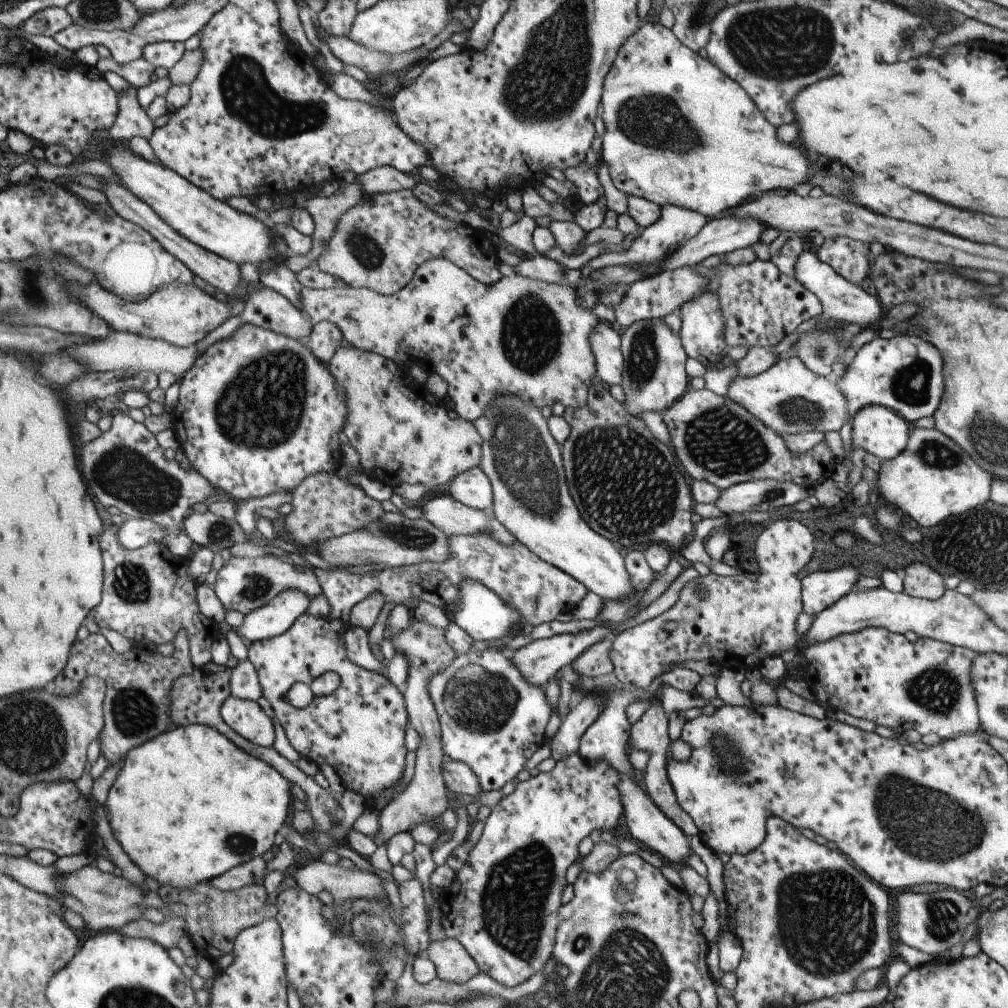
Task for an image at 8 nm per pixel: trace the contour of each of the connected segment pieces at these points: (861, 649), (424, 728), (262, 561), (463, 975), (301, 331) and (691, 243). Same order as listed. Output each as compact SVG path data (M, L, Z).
M861 628L847 634L843 632L831 640L805 645L798 652L802 678L826 712L835 716L845 714L889 729L897 727L899 730L901 724L905 724L905 728L913 726L921 737L933 733L941 741L978 732L977 702L971 684L971 660L975 660L975 656L967 648L921 636L910 641L885 628Z
M387 617L384 622L384 639L389 641L394 652L403 652L407 658L407 680L402 698L408 716L408 725L415 729L421 738L421 744L415 754L414 772L411 782L405 786L405 790L395 796L391 802L387 802L381 810L379 818L379 832L373 836L373 842L377 847L382 844L388 845L398 837L405 837L407 828L412 824L424 824L429 827L437 824L439 816L447 810L444 781L439 766L443 758L442 744L440 743L440 725L438 717L433 708L433 702L429 698L429 680L443 672L455 658L454 651L445 642L445 632L426 622L411 620L411 626L401 630L397 636L389 636L385 630Z
M225 554L224 558L226 563L217 571L213 592L217 600L221 602L221 606L227 611L237 611L242 615L249 614L264 606L287 588L303 592L309 598L309 602L316 595L323 594L313 570L296 560L280 560L268 554L255 558L241 558Z
M442 927L443 937L427 944L426 957L440 980L465 984L479 973L477 964L458 942L457 928Z
M263 285L263 288L255 288L253 292L247 294L241 314L227 318L225 322L207 333L202 340L197 342L195 345L197 352L205 352L211 344L219 340L225 340L225 338L231 336L231 334L243 324L253 324L253 326L257 326L257 328L263 328L263 330L275 332L275 334L281 334L282 336L295 339L296 341L305 341L313 326L309 318L306 317L302 311L297 310L297 308L295 308L291 302L283 298L281 294Z
M726 214L716 219L709 219L708 222L691 238L687 240L683 246L679 246L671 256L667 256L657 268L656 272L665 270L675 270L675 268L681 268L681 266L694 266L700 263L709 256L725 255L728 252L732 252L737 249L749 247L752 244L759 242L760 237L767 226L755 218L739 218L739 216L732 216Z

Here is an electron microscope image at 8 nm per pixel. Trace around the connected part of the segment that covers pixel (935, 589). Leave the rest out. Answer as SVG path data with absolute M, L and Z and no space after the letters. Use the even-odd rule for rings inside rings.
M913 562L900 572L903 593L917 599L937 600L946 590L943 578L923 562Z

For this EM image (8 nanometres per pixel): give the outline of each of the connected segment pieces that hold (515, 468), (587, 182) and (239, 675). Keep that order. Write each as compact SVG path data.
M505 394L495 396L479 418L475 418L473 428L481 436L481 458L477 467L487 476L493 496L491 515L529 552L540 560L551 564L573 580L583 584L587 591L595 593L601 600L631 600L635 598L635 588L631 586L629 574L624 568L619 548L606 538L595 534L577 513L577 508L569 495L564 476L560 446L555 444L547 432L546 420L541 410L529 400Z
M585 162L565 168L562 171L565 180L575 186L576 192L571 198L577 204L589 205L603 197L603 188L597 179L596 168L588 168Z
M248 659L238 662L231 670L229 694L233 698L255 702L262 696L255 668L251 666Z

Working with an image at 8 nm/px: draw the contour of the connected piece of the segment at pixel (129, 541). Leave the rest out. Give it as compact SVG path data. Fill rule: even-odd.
M125 518L114 527L117 544L125 550L133 550L150 543L161 543L163 528L151 520Z

